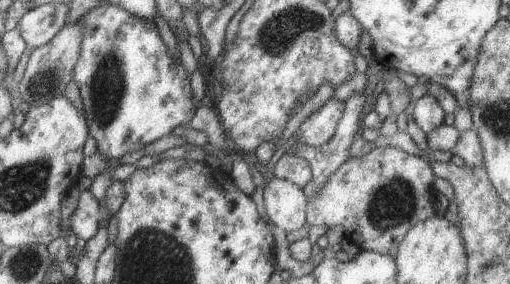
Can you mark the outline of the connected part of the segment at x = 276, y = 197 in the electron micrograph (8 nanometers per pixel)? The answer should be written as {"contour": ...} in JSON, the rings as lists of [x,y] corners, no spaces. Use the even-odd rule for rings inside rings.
{"contour":[[[272,177],[264,184],[263,199],[266,215],[284,233],[306,227],[307,199],[292,182]]]}

